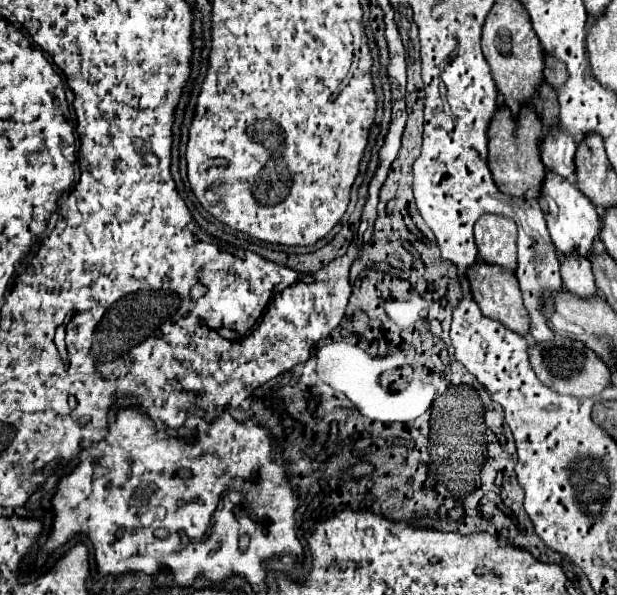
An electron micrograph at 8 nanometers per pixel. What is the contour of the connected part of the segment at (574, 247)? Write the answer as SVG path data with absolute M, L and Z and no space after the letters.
M547 171L541 191L539 191L539 207L545 213L549 235L555 247L559 249L559 253L567 255L567 253L577 251L583 257L589 255L593 247L593 239L599 235L599 229L601 229L601 217L597 213L597 207L575 187L573 181L553 171Z

